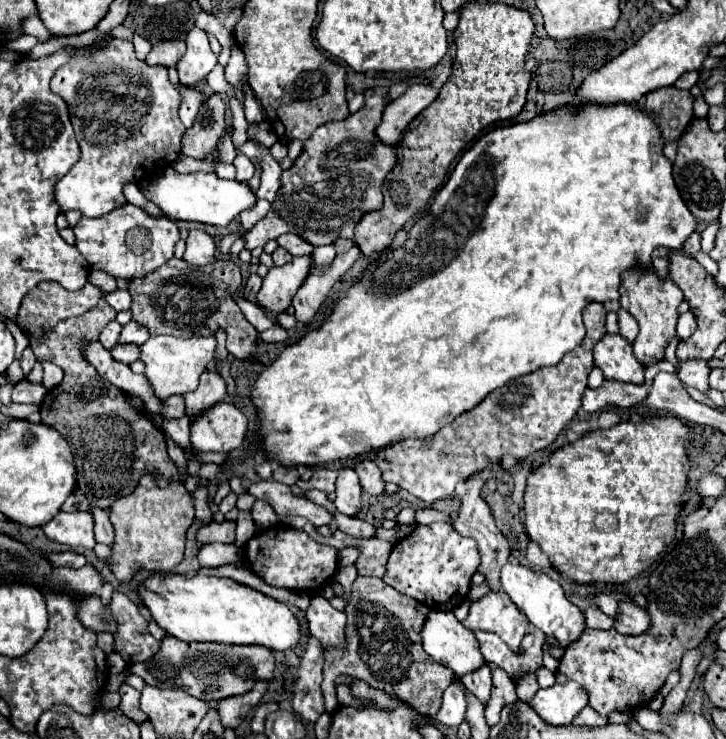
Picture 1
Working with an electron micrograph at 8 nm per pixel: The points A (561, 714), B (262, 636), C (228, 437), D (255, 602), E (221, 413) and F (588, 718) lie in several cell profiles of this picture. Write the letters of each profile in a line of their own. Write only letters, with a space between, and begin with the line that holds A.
A
B D
C E
F

